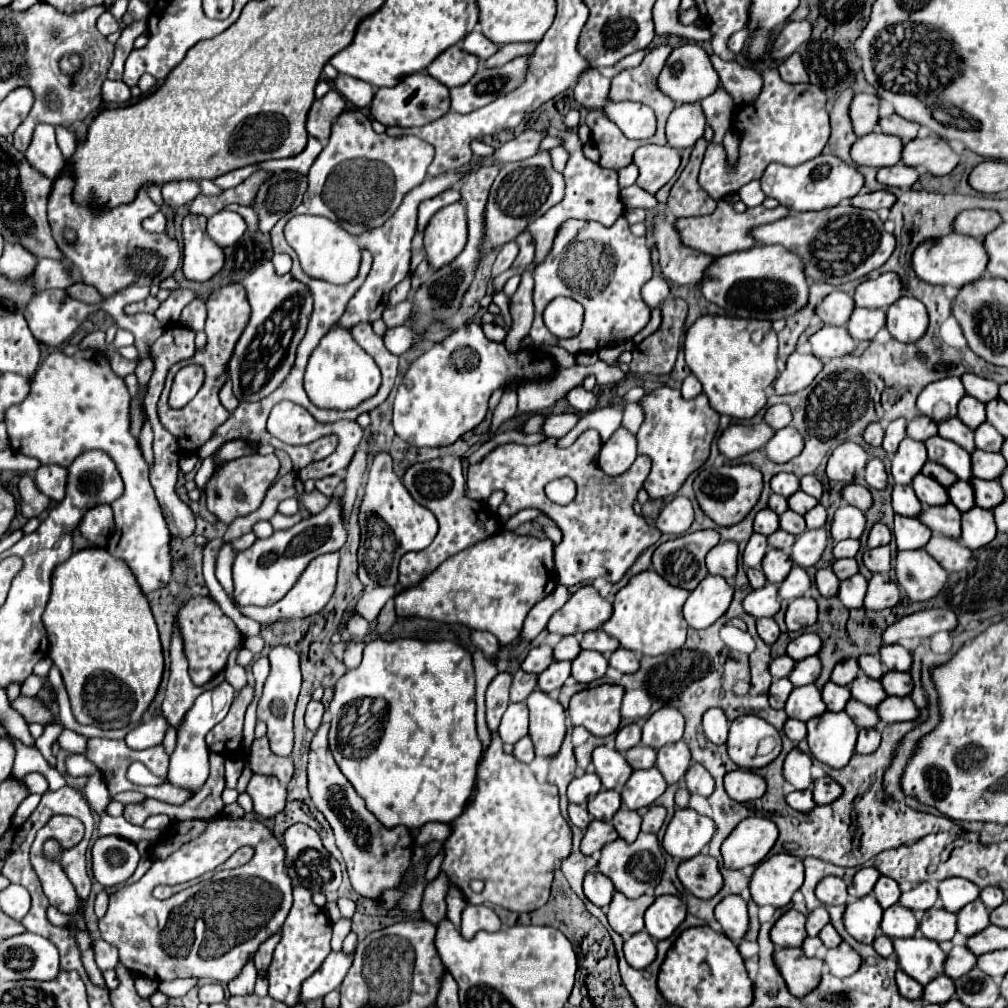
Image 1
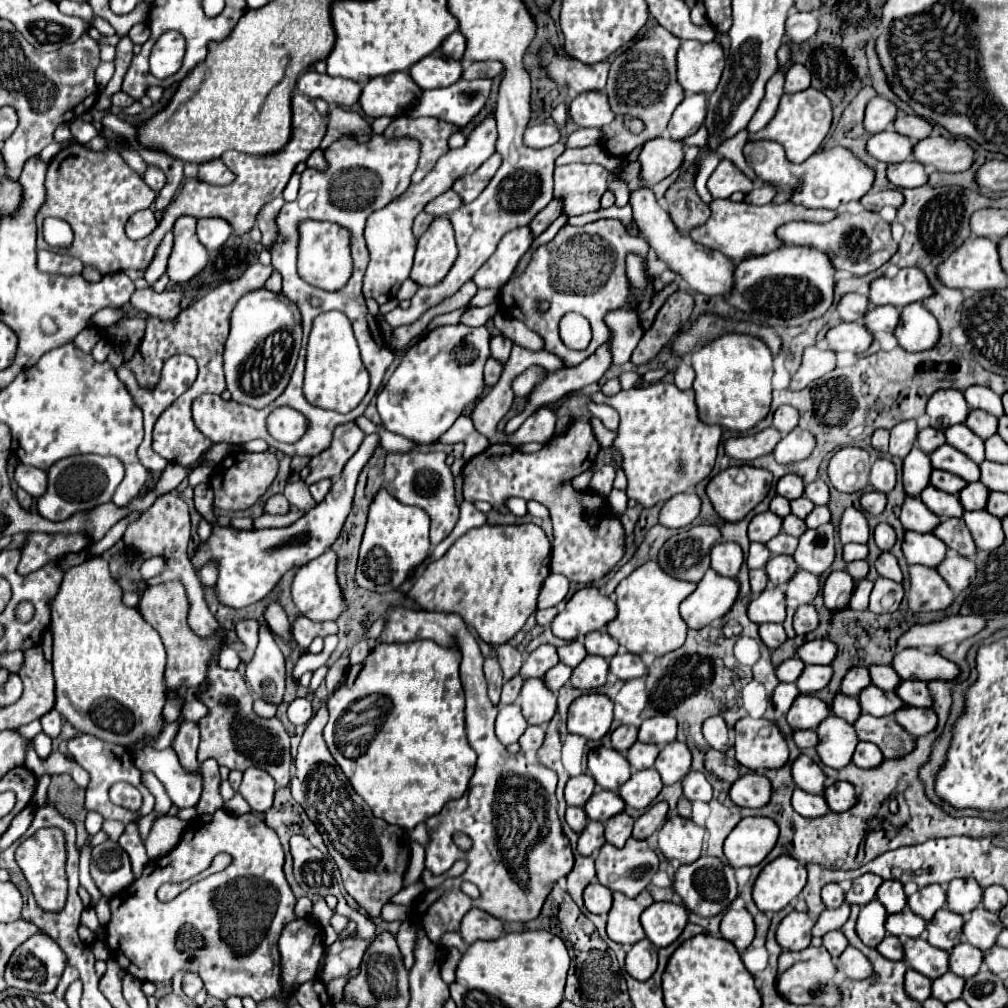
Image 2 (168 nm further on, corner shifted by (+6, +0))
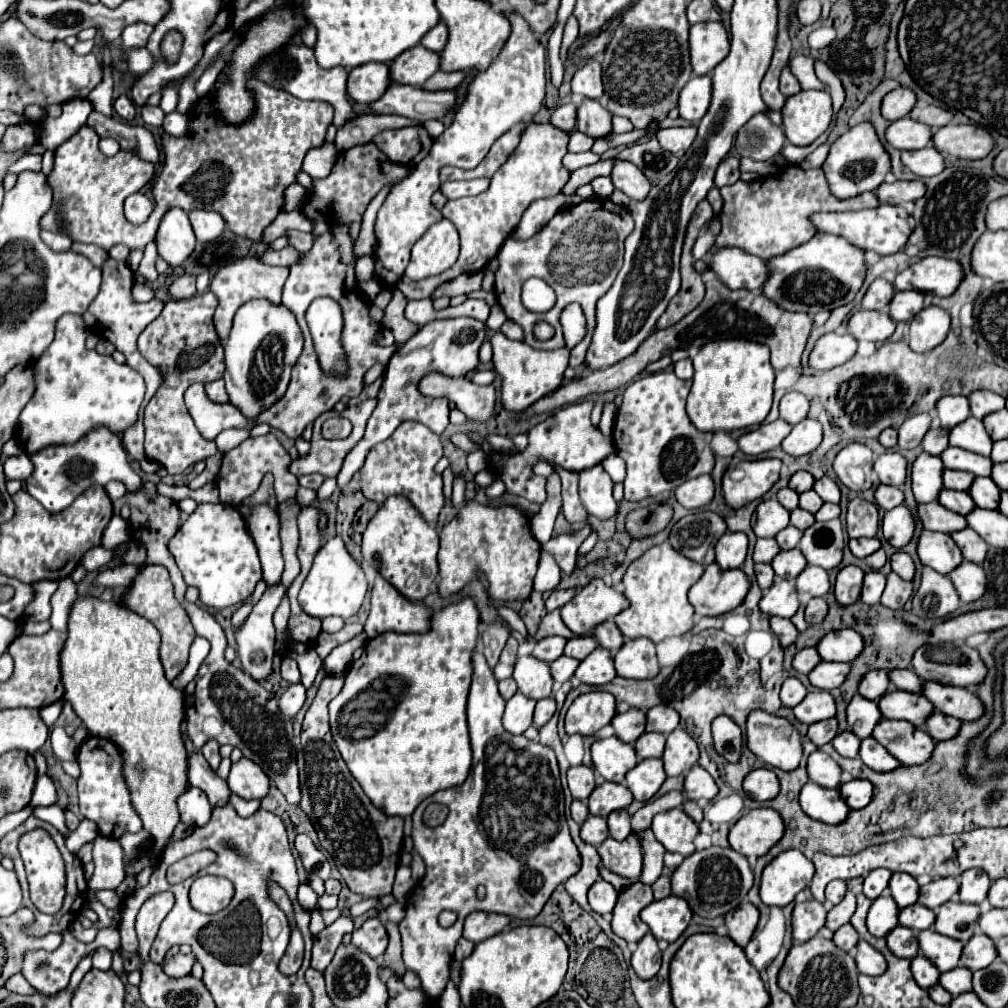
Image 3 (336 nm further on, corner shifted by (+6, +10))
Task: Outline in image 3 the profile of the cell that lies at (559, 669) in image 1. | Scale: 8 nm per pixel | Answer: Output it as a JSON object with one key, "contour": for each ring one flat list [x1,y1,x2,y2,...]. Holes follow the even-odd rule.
{"contour":[[562,655,560,659,556,659,556,661,550,665,554,681,558,681,558,683,566,683,566,681,574,675,574,671,578,669,578,665,580,665,580,661]]}

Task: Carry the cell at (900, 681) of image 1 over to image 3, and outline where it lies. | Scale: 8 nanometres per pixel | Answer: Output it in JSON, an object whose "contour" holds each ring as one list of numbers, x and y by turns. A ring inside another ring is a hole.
{"contour":[[926,681,922,693,940,713,956,717,960,721,976,721,984,715,984,703,980,697,964,687]]}

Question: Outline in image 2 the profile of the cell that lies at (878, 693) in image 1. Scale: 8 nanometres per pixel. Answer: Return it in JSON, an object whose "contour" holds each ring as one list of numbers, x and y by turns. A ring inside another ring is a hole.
{"contour":[[868,685,868,689,860,693,858,703,864,713,870,713,874,717,886,717,886,715,892,715,896,709,904,707,904,703,896,697,896,693,876,689,874,685]]}

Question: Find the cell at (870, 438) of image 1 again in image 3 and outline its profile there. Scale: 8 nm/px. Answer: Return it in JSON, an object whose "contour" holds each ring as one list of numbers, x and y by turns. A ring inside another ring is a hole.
{"contour":[[886,429,882,431,880,439,878,439,886,449,894,449,898,445,898,431,896,429]]}

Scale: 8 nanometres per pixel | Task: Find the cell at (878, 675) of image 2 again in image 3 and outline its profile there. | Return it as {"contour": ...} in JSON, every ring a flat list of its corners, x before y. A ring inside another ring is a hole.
{"contour":[[896,669,896,671,890,671,888,675,894,689,908,691,908,693,922,693,924,681,912,669]]}

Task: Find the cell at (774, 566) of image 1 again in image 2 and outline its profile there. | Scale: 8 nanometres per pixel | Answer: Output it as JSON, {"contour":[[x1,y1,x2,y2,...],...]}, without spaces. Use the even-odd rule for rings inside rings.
{"contour":[[774,555,770,557,764,569,772,585,784,585,786,581,790,581,790,577,796,573,798,567,790,555]]}

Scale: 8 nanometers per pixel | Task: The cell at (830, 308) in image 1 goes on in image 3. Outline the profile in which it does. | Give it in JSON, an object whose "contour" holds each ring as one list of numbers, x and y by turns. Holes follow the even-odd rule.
{"contour":[[876,279,862,299,862,309,884,309,892,301,894,293,896,287,892,285,892,281]]}

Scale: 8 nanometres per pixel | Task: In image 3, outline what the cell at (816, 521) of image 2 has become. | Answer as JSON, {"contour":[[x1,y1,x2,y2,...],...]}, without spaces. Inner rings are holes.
{"contour":[[824,503,814,517,816,517,816,521,830,521,830,519,836,519,838,515,840,515,840,507,838,505]]}

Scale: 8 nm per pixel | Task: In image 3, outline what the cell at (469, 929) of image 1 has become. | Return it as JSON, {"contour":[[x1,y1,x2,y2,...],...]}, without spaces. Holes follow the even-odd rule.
{"contour":[[470,913,464,921,464,937,472,943,480,943,500,931,510,923,510,917,498,913]]}

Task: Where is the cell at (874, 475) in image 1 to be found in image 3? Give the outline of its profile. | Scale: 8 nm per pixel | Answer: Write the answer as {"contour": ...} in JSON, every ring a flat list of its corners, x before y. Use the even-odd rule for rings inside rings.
{"contour":[[886,451,884,455,880,455,880,459,874,463,874,471,878,475,878,479,884,485,894,485,894,487,902,487,906,481,906,457,902,457,898,451]]}

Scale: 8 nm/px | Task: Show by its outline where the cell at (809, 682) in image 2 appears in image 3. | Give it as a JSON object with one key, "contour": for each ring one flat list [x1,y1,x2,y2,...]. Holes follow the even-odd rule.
{"contour":[[822,661,816,671,810,671,808,679,814,687,824,689,824,691,832,691,836,687,840,687,840,683,844,683,844,677,850,671,850,663,826,663]]}

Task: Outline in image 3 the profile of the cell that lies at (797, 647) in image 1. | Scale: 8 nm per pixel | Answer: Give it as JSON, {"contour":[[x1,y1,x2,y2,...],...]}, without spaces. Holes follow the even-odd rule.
{"contour":[[840,629,830,631,820,643,818,653,824,661,838,661,838,663,852,663,856,655,864,649,864,639,858,635,858,631,852,629]]}

